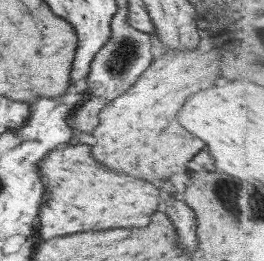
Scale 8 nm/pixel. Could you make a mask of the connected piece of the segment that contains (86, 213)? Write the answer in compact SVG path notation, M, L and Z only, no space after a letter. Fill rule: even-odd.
M63 145L47 152L37 164L43 186L39 217L39 237L51 239L81 231L145 227L157 209L157 189L151 182L117 175L99 167L89 157L89 145ZM85 205L85 207L83 207Z

